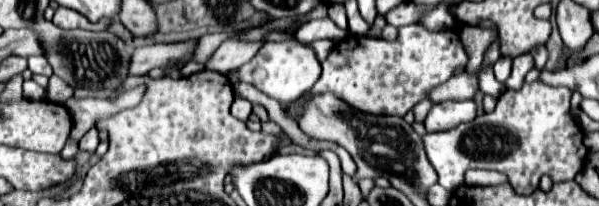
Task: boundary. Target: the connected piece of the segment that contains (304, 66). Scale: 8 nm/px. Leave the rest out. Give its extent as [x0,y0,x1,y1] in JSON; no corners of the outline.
[235,39,321,105]

